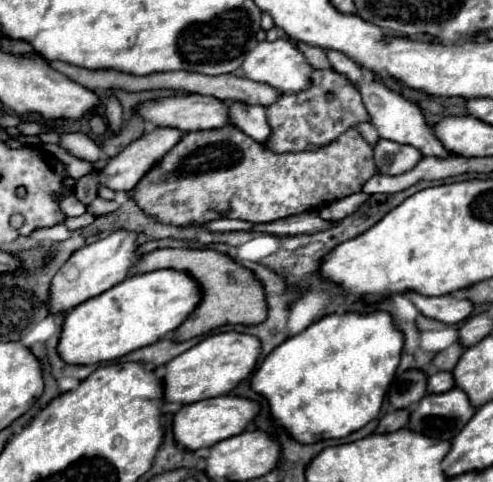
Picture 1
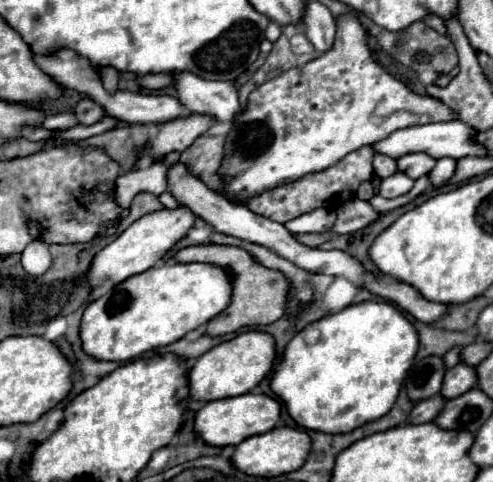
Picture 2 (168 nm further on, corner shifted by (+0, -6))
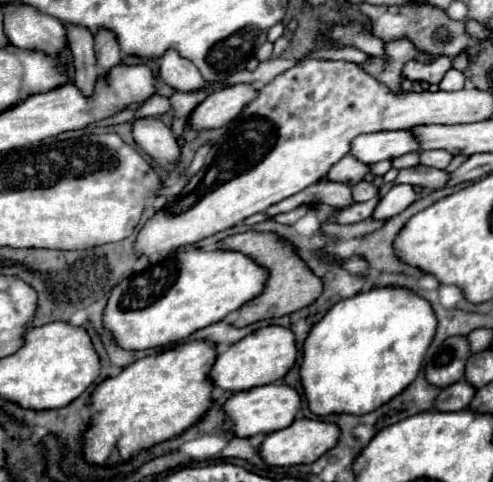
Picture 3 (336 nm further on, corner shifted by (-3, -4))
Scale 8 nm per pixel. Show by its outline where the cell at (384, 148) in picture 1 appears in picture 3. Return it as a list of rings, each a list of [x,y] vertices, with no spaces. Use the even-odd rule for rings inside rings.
[[[422,150],[420,152],[420,164],[432,166],[432,168],[446,168],[452,160],[452,154],[448,150]]]

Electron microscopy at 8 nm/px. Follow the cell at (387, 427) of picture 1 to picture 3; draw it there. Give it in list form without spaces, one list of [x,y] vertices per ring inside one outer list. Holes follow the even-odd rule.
[[[460,380],[454,386],[448,386],[438,394],[438,398],[434,400],[434,410],[438,410],[438,412],[464,410],[470,404],[472,396],[474,396],[472,386],[464,380]]]

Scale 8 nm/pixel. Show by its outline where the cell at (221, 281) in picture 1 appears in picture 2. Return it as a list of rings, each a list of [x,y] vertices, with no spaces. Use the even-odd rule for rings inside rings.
[[[201,244],[201,246],[187,246],[183,250],[179,250],[175,254],[177,262],[209,262],[221,268],[227,268],[227,272],[231,274],[233,280],[233,302],[229,308],[225,308],[225,312],[217,314],[213,320],[207,322],[205,332],[209,336],[221,336],[221,334],[229,334],[229,332],[237,332],[239,328],[245,326],[265,326],[265,324],[273,324],[277,322],[285,308],[287,308],[287,300],[291,294],[291,282],[279,272],[279,270],[271,270],[261,266],[247,250],[239,248],[239,246],[219,246],[219,244]]]

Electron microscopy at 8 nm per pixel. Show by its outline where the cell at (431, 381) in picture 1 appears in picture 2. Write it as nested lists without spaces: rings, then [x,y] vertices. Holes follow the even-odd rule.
[[[457,364],[455,368],[447,370],[445,380],[443,380],[443,388],[441,388],[441,396],[451,400],[475,386],[477,386],[477,370],[471,368],[469,364]],[[471,376],[473,376],[473,382],[471,382]]]

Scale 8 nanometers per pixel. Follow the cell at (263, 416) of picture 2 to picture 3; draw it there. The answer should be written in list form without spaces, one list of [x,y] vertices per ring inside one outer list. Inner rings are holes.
[[[266,384],[250,388],[230,396],[224,404],[224,416],[230,424],[230,430],[238,438],[250,438],[256,434],[270,434],[292,424],[296,412],[300,410],[300,394],[286,384]]]

